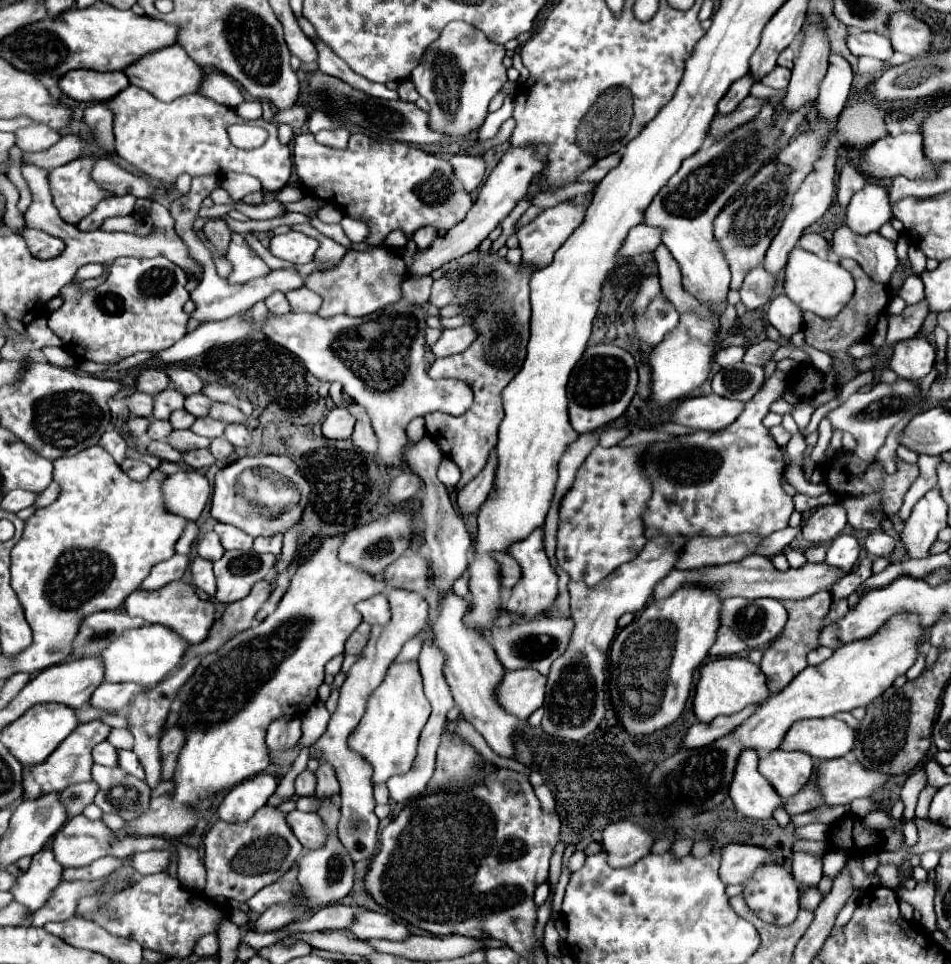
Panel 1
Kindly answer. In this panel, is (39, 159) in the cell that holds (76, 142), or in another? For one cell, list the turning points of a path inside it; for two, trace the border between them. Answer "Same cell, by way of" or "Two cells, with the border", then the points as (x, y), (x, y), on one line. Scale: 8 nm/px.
Same cell, by way of (57, 151)

